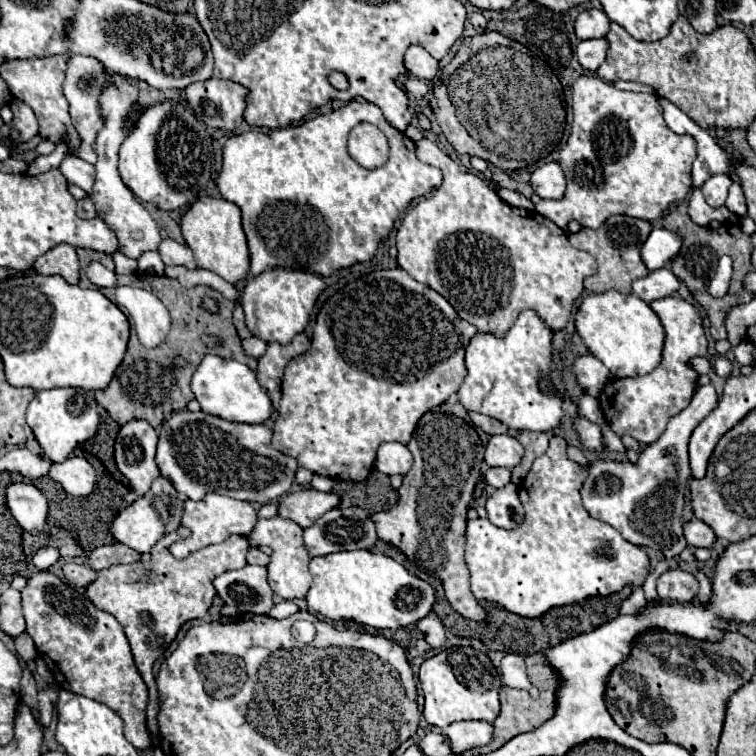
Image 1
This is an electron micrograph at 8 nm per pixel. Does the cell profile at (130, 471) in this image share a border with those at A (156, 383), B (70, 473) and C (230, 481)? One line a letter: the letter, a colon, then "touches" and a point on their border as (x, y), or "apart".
A: touches (141, 419)
B: apart
C: touches (155, 452)

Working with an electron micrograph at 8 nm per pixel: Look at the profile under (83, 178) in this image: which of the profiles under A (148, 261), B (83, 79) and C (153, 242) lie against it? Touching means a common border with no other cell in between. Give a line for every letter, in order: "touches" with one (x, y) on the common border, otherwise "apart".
A: apart
B: touches (82, 159)
C: touches (94, 180)

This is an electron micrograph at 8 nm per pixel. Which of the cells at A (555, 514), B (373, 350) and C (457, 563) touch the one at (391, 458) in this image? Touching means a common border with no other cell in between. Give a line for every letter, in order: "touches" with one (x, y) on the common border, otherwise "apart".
A: apart
B: touches (384, 443)
C: touches (412, 458)

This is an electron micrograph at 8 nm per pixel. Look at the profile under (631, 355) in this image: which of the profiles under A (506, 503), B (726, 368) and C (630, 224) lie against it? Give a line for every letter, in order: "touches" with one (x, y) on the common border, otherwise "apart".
A: apart
B: apart
C: touches (611, 289)

